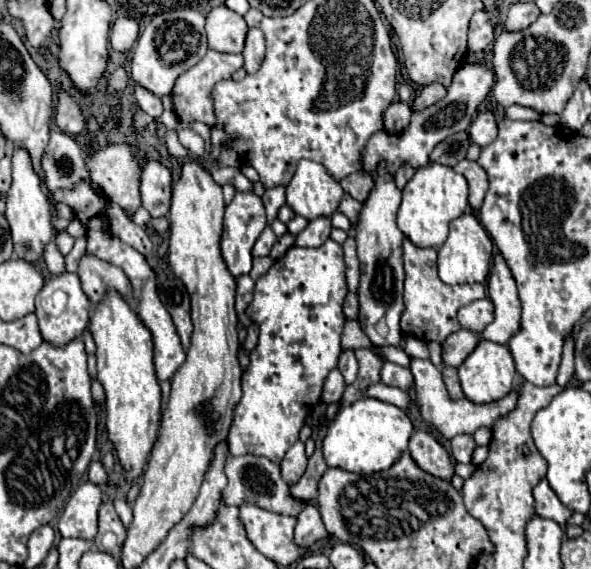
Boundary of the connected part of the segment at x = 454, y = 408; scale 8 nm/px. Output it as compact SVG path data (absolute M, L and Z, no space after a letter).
M413 360L411 372L415 378L413 390L417 396L417 406L419 406L423 420L429 422L431 426L435 426L445 438L451 438L455 434L473 434L481 426L491 426L495 422L495 416L503 416L503 412L507 412L507 408L511 408L511 404L515 404L515 390L511 394L507 394L505 398L489 402L489 404L475 404L467 398L465 400L451 400L445 384L443 384L441 370L431 360Z

